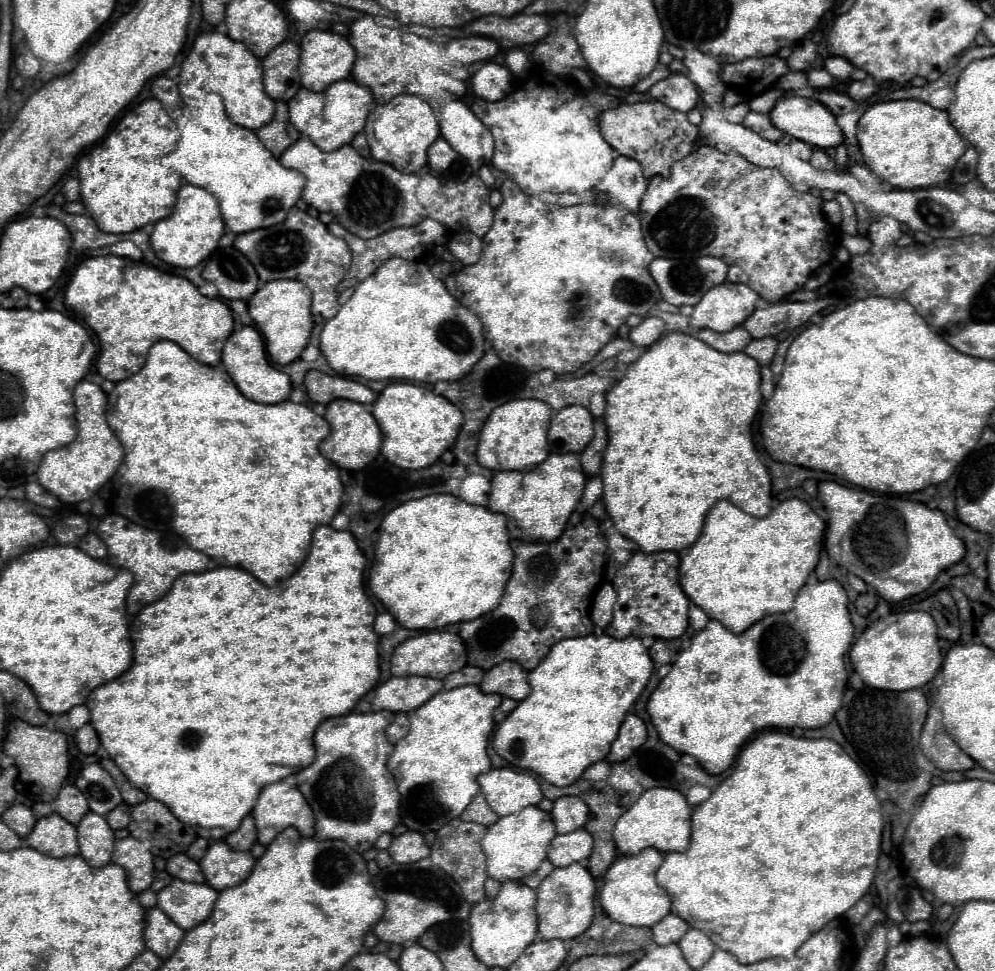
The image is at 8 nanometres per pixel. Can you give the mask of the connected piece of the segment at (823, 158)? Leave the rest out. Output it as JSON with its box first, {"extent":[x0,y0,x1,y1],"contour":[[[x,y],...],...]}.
{"extent":[809,148,835,170],"contour":[[[815,148],[815,152],[813,152],[813,156],[811,156],[811,160],[809,160],[817,170],[835,170],[835,162],[833,162],[833,158],[829,158],[823,150],[819,150],[819,148]]]}

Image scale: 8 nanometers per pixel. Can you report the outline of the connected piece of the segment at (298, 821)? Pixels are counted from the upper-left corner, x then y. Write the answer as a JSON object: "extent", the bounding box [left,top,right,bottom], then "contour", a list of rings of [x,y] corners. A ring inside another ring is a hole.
{"extent":[253,780,315,846],"contour":[[[285,780],[275,782],[275,784],[269,784],[269,786],[265,786],[261,790],[261,794],[257,798],[257,804],[253,808],[253,818],[255,818],[257,834],[259,834],[257,840],[263,846],[267,846],[279,832],[283,832],[289,826],[295,826],[303,836],[313,836],[313,832],[315,832],[315,818],[313,818],[311,806],[307,804],[307,800],[299,792],[299,788],[287,784]]]}

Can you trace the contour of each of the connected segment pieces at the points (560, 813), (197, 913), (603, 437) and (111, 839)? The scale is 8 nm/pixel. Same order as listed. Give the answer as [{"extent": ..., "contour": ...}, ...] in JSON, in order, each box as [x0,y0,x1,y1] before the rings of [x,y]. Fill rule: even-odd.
[{"extent":[551,796,589,834],"contour":[[[563,796],[555,800],[551,818],[555,822],[557,832],[567,834],[567,832],[573,832],[585,826],[585,822],[589,820],[589,808],[577,796]]]},{"extent":[157,880,219,930],"contour":[[[173,880],[157,894],[157,908],[161,908],[183,930],[205,922],[215,906],[219,892],[209,884],[193,884]]]},{"extent":[579,418,607,476],"contour":[[[597,418],[597,420],[595,420],[595,438],[593,438],[591,444],[579,454],[583,472],[585,472],[587,476],[597,476],[597,474],[599,474],[605,446],[607,446],[607,428],[605,428],[603,420]]]},{"extent":[77,812,115,868],"contour":[[[89,812],[77,824],[77,832],[79,832],[81,856],[89,862],[89,866],[99,868],[109,864],[115,844],[115,834],[109,828],[107,820],[95,812]]]}]

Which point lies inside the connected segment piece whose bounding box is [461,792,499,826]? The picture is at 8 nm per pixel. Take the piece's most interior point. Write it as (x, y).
(478, 811)

